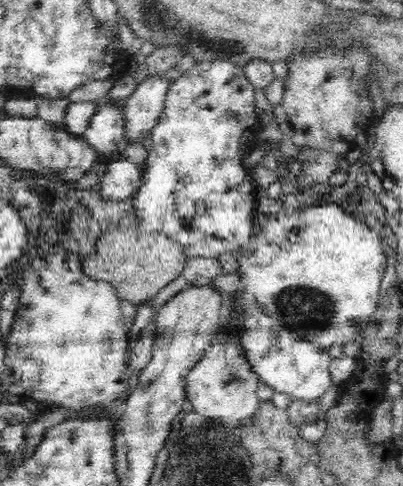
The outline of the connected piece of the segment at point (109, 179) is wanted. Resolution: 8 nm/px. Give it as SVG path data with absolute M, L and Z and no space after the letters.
M116 155L115 159L103 165L102 200L110 203L120 203L132 199L133 195L145 183L143 165L128 162Z

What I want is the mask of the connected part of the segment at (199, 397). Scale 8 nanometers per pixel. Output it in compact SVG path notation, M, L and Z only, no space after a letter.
M221 328L213 337L214 346L206 350L205 355L185 377L187 399L193 404L193 412L210 419L219 420L231 426L252 416L259 406L257 390L261 384L252 372L244 353L237 342L230 342L224 337Z

